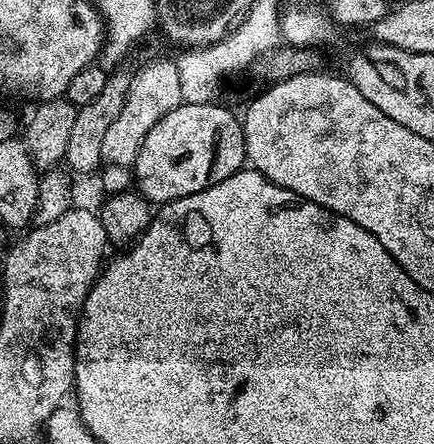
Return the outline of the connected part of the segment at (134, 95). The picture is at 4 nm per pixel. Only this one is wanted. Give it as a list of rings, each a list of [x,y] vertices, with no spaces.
[[[173,60],[152,61],[144,66],[129,82],[124,107],[120,107],[120,115],[112,122],[112,127],[104,131],[104,143],[100,146],[103,162],[110,165],[133,166],[136,155],[148,139],[148,131],[168,115],[178,105],[183,104],[180,95],[180,71]]]

